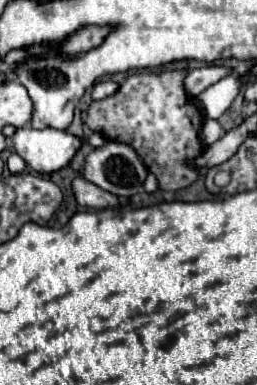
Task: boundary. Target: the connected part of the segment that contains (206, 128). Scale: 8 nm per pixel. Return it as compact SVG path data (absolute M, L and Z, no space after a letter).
M207 119L207 121L203 123L201 139L205 139L205 145L207 145L207 147L209 147L209 145L213 145L217 139L221 139L221 135L223 135L223 131L221 131L221 125L219 125L217 121Z

